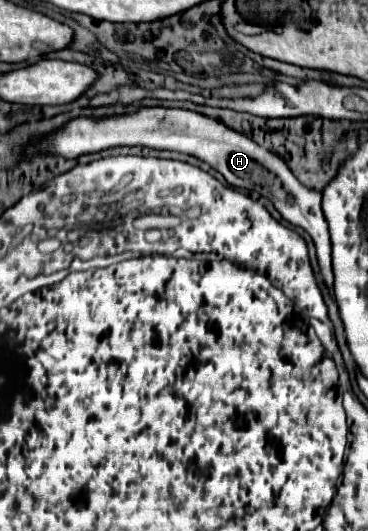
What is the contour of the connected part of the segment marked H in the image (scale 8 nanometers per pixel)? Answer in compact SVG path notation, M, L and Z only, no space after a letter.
M141 107L133 115L115 115L115 117L75 117L65 125L49 131L41 139L31 137L27 147L21 151L19 161L31 161L39 155L53 155L63 159L77 159L81 155L101 153L113 147L149 147L149 149L167 149L183 155L193 155L215 171L219 171L229 185L249 191L259 191L267 197L277 211L293 225L303 227L315 241L317 259L327 287L333 285L331 273L331 241L329 229L323 209L321 209L321 193L313 193L313 189L303 187L289 167L271 151L259 147L255 141L247 139L243 133L235 133L235 129L221 125L213 117L203 117L201 113L189 109L175 107Z

